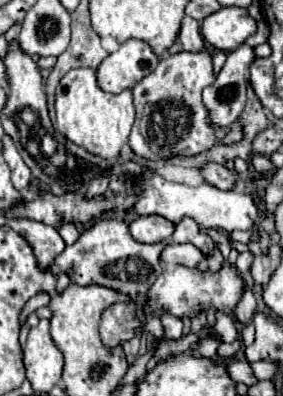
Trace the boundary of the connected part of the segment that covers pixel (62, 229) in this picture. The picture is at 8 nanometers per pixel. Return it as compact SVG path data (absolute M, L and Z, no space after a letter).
M62 223L60 227L56 227L56 231L60 233L60 237L64 239L66 245L72 245L76 241L76 237L80 237L80 231L76 229L74 223Z

